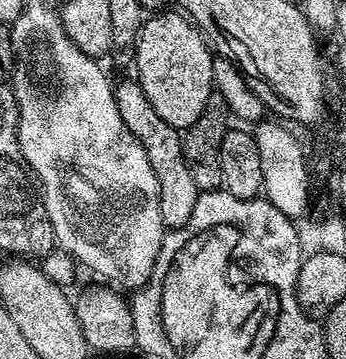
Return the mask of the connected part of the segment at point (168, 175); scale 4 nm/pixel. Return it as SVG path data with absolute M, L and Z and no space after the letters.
M129 79L129 81L119 82L117 80L114 92L118 111L126 127L130 127L132 134L140 140L146 151L146 159L150 159L150 167L154 167L154 179L158 179L158 211L162 211L165 226L184 225L194 211L198 177L190 171L184 158L181 134L174 127L170 127L170 123L166 123L166 119L162 119L162 115L158 115L154 107L150 107L150 99L146 99L139 81Z

